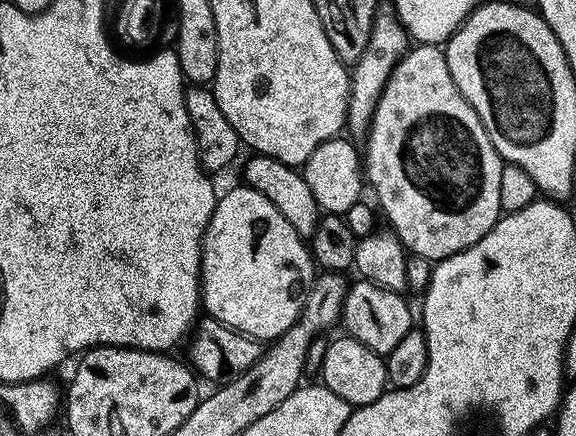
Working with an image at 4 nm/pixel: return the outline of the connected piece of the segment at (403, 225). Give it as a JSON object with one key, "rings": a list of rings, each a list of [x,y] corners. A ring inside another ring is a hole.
{"rings":[[[413,46],[397,61],[376,102],[366,142],[370,191],[376,194],[375,202],[383,218],[384,215],[388,218],[387,226],[395,231],[405,252],[429,261],[445,259],[482,241],[500,220],[498,192],[505,162],[494,149],[478,113],[462,97],[458,85],[454,85],[450,65],[439,46]]]}

